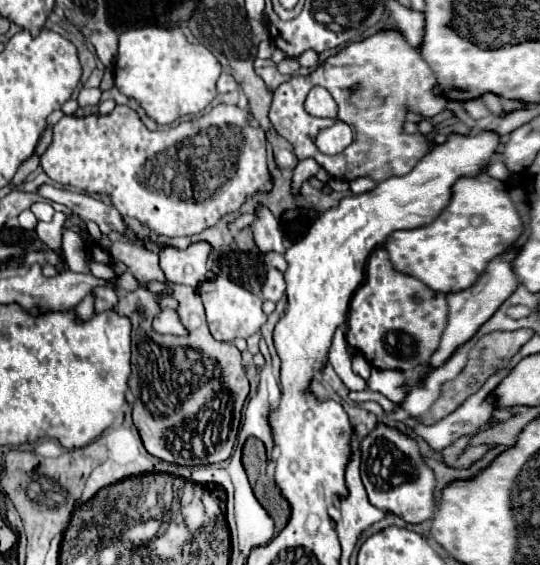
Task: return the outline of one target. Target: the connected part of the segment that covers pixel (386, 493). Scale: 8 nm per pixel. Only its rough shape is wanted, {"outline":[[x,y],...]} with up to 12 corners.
{"outline":[[387,425],[363,439],[361,479],[385,513],[421,523],[435,475]]}

